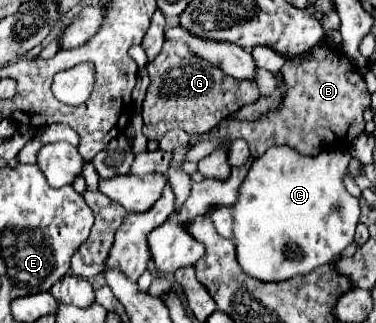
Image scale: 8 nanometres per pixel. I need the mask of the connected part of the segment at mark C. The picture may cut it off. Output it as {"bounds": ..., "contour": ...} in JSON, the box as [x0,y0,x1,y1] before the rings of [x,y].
{"bounds":[234,146,360,282],"contour":[[[272,146],[268,148],[260,158],[256,158],[248,170],[248,176],[244,178],[242,186],[240,186],[240,198],[234,204],[234,244],[236,244],[236,254],[238,254],[238,262],[242,266],[242,270],[252,276],[258,278],[262,282],[284,282],[290,280],[294,276],[304,276],[308,272],[312,272],[314,268],[328,264],[332,258],[336,258],[346,246],[350,246],[354,242],[354,228],[358,224],[358,216],[360,216],[360,206],[358,206],[358,198],[354,198],[346,186],[344,186],[344,176],[348,174],[348,160],[350,160],[350,152],[339,148],[325,148],[322,154],[318,156],[304,156],[300,152],[296,152],[294,148],[280,148],[280,146]]]}

